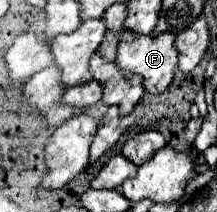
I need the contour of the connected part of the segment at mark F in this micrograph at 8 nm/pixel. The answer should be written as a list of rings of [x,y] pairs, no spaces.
[[[124,31],[118,43],[118,55],[116,65],[120,67],[122,75],[134,77],[140,75],[144,79],[144,91],[146,93],[164,93],[178,69],[178,53],[174,49],[174,33],[162,33],[156,39],[150,35],[134,35]]]

